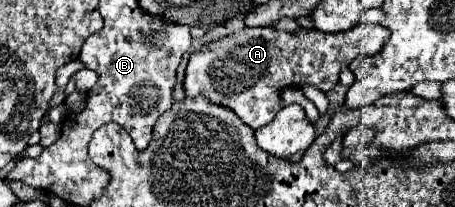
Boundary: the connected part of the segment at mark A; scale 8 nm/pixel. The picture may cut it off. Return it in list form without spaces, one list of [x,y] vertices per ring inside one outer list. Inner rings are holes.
[[[363,20],[351,28],[351,32],[341,34],[323,34],[305,28],[295,34],[277,28],[243,28],[191,54],[183,90],[187,98],[203,96],[211,104],[229,108],[249,128],[259,130],[271,124],[283,108],[281,90],[311,84],[321,92],[329,92],[337,84],[339,72],[345,70],[351,60],[357,56],[373,56],[385,44],[387,36],[387,28]]]

